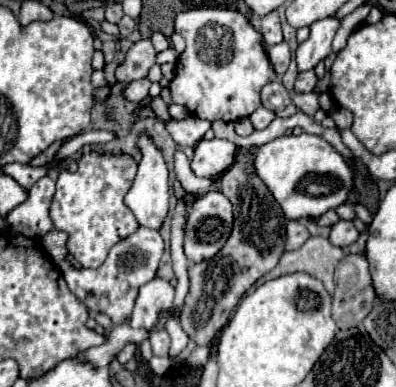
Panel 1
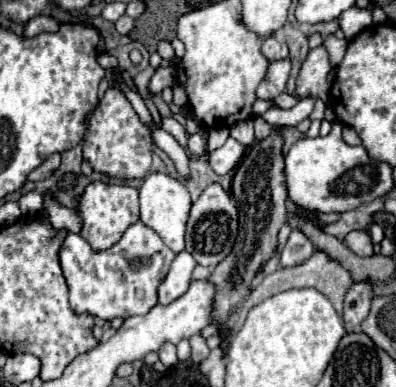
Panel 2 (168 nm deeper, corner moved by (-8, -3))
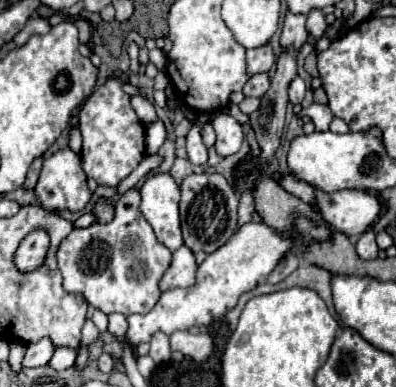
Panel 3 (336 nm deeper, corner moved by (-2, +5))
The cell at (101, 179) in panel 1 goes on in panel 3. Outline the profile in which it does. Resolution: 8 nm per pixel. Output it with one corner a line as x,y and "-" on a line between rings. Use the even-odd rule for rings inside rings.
98,198
96,204
94,204
92,214
96,216
96,222
100,222
100,224
112,222
112,218
114,218
114,202
108,200
108,198

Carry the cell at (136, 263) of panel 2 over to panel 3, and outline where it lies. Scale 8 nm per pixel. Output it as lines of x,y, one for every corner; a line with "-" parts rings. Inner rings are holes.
130,188
114,210
110,224
92,224
88,228
74,228
58,248
58,268
64,276
64,290
80,294
88,304
104,314
120,312
124,316
148,312
160,296
158,282
170,264
172,252
156,240
152,226
138,210
140,196

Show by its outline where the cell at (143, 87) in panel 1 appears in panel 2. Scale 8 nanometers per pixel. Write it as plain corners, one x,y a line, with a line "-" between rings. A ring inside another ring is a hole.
168,66
168,68
158,68
150,80
150,92
152,94
160,94
162,88
166,86
174,86
176,84
176,78
174,78
174,68

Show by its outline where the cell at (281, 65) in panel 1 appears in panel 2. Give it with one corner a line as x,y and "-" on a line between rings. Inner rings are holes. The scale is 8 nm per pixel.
288,58
272,62
268,66
264,80
256,88
256,98
258,100
270,100
270,98
276,98
278,94
282,94
286,80
288,80
288,74
290,74
290,60

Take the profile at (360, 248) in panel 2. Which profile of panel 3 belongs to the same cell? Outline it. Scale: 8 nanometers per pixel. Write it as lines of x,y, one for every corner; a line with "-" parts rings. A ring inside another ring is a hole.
372,230
364,232
364,234
356,240
356,252
358,252
358,256
364,258
364,260
370,260
370,258
376,258
376,256
378,256
378,246
376,246
374,232
372,232

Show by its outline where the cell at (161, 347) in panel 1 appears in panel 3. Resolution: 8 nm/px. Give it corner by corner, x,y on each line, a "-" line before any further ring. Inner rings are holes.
156,332
150,340
150,358
156,364
162,364
170,360
170,352
170,338
164,332

